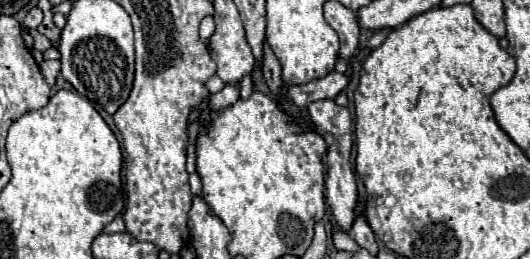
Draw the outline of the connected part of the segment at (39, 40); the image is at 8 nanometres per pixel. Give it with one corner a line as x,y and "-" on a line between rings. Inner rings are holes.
23,27
23,31
27,31
27,33
33,37
33,41
35,41
35,43
33,43
33,47
35,47
37,51
47,51
47,49
51,47
49,39
45,39
37,29
25,29
25,27

